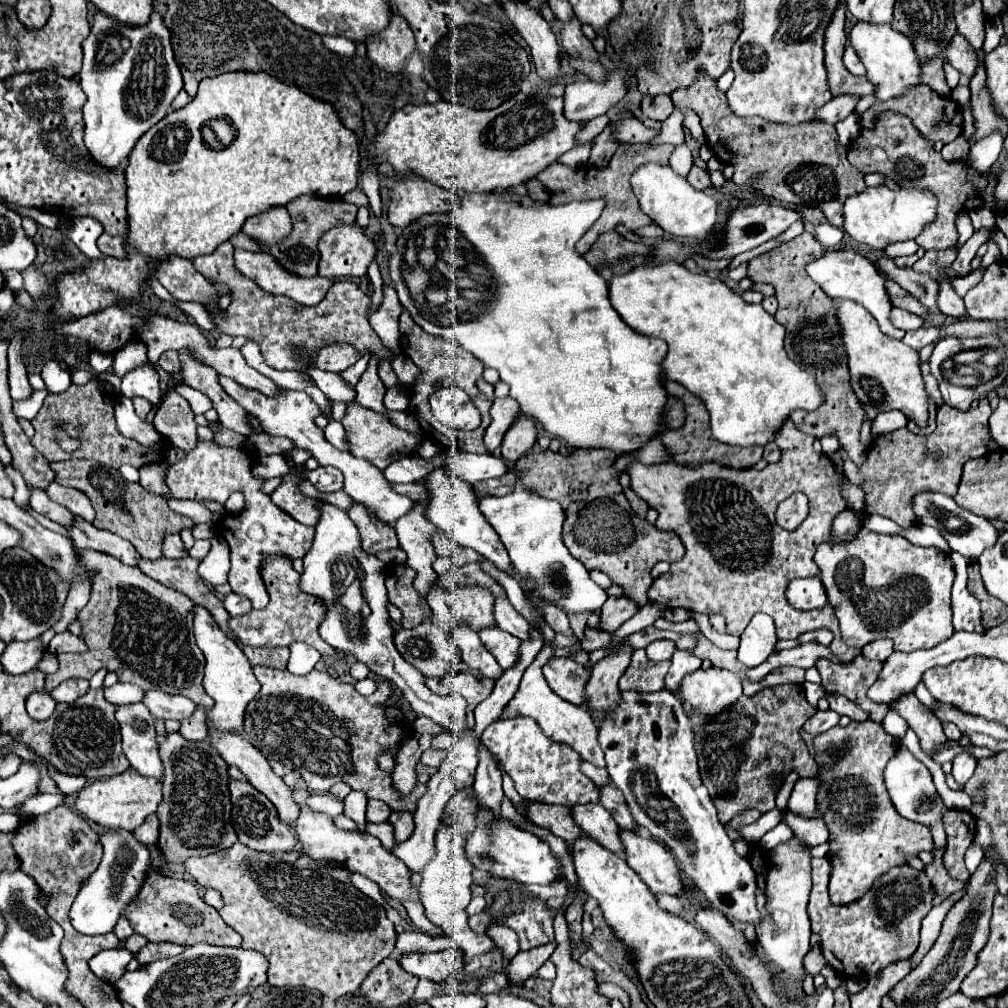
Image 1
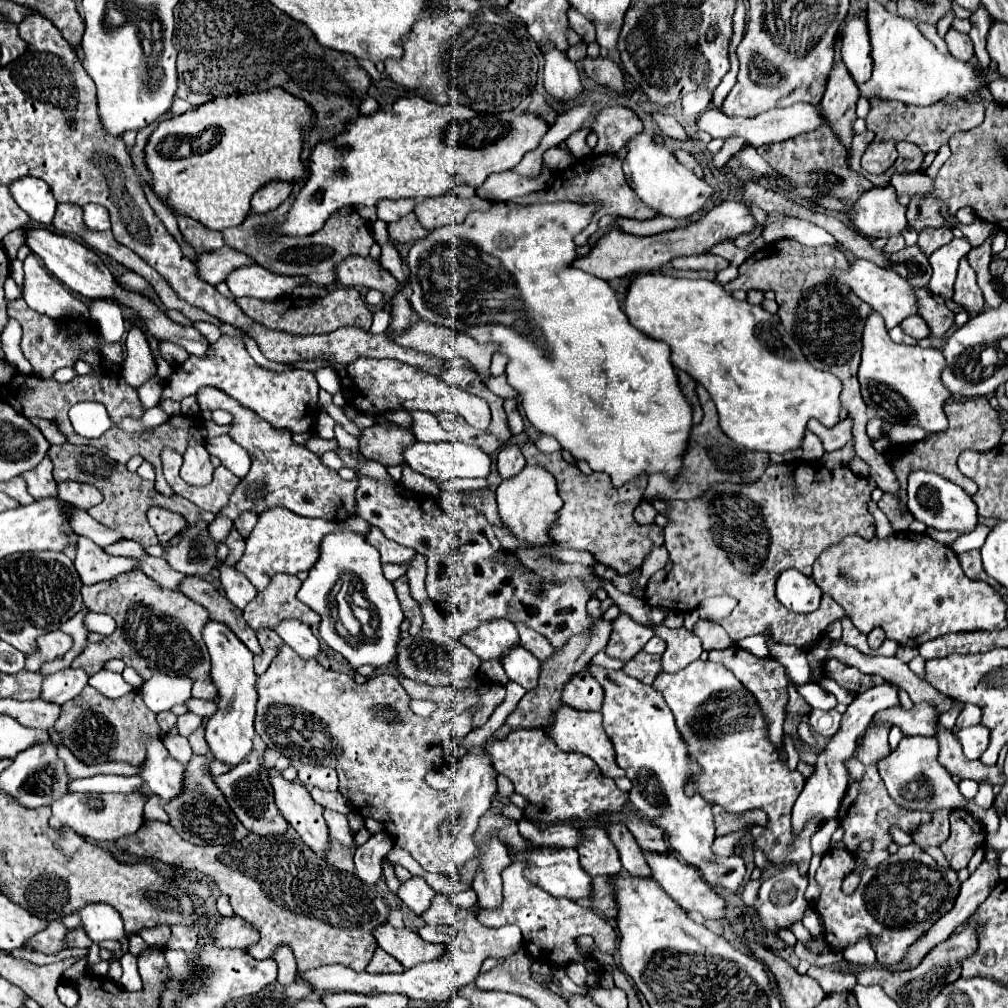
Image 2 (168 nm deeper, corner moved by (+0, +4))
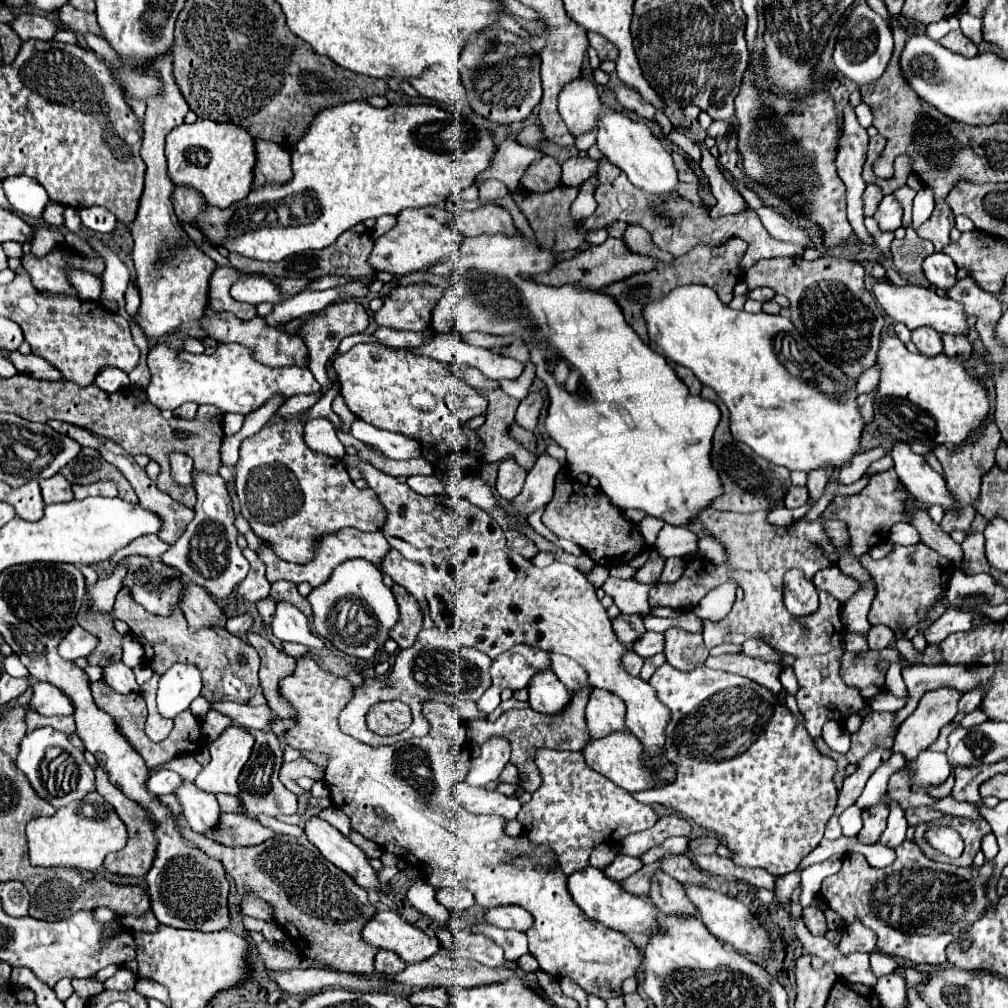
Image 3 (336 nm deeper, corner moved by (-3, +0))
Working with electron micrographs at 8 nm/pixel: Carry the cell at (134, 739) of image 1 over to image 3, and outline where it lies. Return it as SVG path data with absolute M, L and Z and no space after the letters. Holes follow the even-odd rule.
M186 783L180 789L176 789L176 797L182 803L182 815L192 827L192 831L206 835L218 829L222 809L212 793L196 789L194 783Z

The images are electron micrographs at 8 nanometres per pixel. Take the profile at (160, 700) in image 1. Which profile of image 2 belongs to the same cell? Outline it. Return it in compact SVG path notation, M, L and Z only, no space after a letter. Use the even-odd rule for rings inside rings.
M191 697L189 701L185 701L185 707L189 709L189 713L195 713L199 717L211 717L217 711L217 705L213 701L195 699L195 697Z

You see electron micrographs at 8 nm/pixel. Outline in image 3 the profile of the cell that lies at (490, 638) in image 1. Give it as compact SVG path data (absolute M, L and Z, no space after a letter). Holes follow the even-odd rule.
M540 671L528 687L530 707L544 715L556 715L568 707L572 701L572 693L564 689L564 683L552 671Z

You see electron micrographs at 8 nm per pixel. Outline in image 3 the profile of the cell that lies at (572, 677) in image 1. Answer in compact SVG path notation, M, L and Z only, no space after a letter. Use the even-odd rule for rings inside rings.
M592 689L586 707L586 723L594 739L616 731L628 731L624 725L624 701L604 689Z

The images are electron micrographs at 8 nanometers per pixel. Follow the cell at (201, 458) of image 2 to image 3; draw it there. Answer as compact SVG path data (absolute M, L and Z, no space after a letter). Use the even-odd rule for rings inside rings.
M192 473L198 503L194 507L196 517L184 535L162 555L162 561L174 569L180 569L192 583L204 587L212 597L228 597L232 589L248 575L248 561L236 543L238 529L234 525L232 499L226 491L226 483L220 475Z

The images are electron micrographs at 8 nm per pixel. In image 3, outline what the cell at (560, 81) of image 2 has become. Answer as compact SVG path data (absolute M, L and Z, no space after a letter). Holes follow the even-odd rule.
M576 79L568 83L560 91L558 99L558 111L574 137L592 131L600 105L602 103L598 99L594 83L588 83L586 79Z

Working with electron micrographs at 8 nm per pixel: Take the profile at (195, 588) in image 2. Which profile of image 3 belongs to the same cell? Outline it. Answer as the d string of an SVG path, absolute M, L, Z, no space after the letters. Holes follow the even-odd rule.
M246 633L246 639L250 645L256 647L262 665L260 665L260 683L264 689L264 695L268 699L268 705L272 707L272 711L282 719L282 721L296 721L296 709L292 709L292 705L288 705L288 701L284 701L284 697L280 697L280 687L278 683L288 677L288 673L292 673L296 659L286 655L284 651L276 649L268 639L264 639L262 635L256 633Z

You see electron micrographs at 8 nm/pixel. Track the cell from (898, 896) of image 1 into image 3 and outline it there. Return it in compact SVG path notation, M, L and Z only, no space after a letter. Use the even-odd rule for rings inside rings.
M904 839L904 843L894 847L894 851L896 861L886 869L870 867L866 857L860 853L846 853L842 859L842 869L822 881L820 897L826 899L828 907L834 909L846 925L850 925L854 919L860 919L866 927L870 927L878 935L878 951L908 959L914 965L942 965L946 963L946 947L956 941L956 937L960 937L960 947L968 949L968 937L964 937L964 933L968 931L968 925L972 925L972 921L978 921L980 913L986 913L990 905L984 893L984 881L992 877L992 861L984 861L984 865L980 867L936 863L924 857L920 847L910 839Z

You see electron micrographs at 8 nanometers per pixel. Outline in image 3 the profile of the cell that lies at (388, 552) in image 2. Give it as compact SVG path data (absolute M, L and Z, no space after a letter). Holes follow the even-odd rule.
M392 549L380 569L390 575L394 579L394 583L402 585L412 597L416 597L418 603L424 603L426 601L426 591L424 591L424 567L416 561L408 561L404 559L396 549Z

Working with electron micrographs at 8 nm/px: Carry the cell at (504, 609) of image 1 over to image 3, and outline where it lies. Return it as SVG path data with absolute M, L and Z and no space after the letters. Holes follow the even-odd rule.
M548 653L548 655L550 655L550 661L552 661L554 673L560 677L560 681L572 693L590 685L588 683L588 673L584 673L584 669L580 669L580 665L576 665L576 661L572 661L570 657L558 655L558 653Z

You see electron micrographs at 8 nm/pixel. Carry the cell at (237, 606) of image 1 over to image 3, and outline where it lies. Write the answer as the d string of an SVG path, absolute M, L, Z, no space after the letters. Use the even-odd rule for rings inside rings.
M244 549L244 557L250 563L250 573L246 579L238 585L238 593L250 601L256 603L260 599L266 599L270 593L270 583L266 579L266 565L260 561L260 557L252 549Z

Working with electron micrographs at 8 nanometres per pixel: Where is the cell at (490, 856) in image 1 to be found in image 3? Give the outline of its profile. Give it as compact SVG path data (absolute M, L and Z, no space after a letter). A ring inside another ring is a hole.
M586 867L584 871L576 871L568 877L568 891L576 905L590 917L600 921L608 929L616 929L620 933L640 933L650 937L650 933L660 931L660 911L650 901L650 897L636 897L622 889L620 883L606 877L602 871L594 867Z

